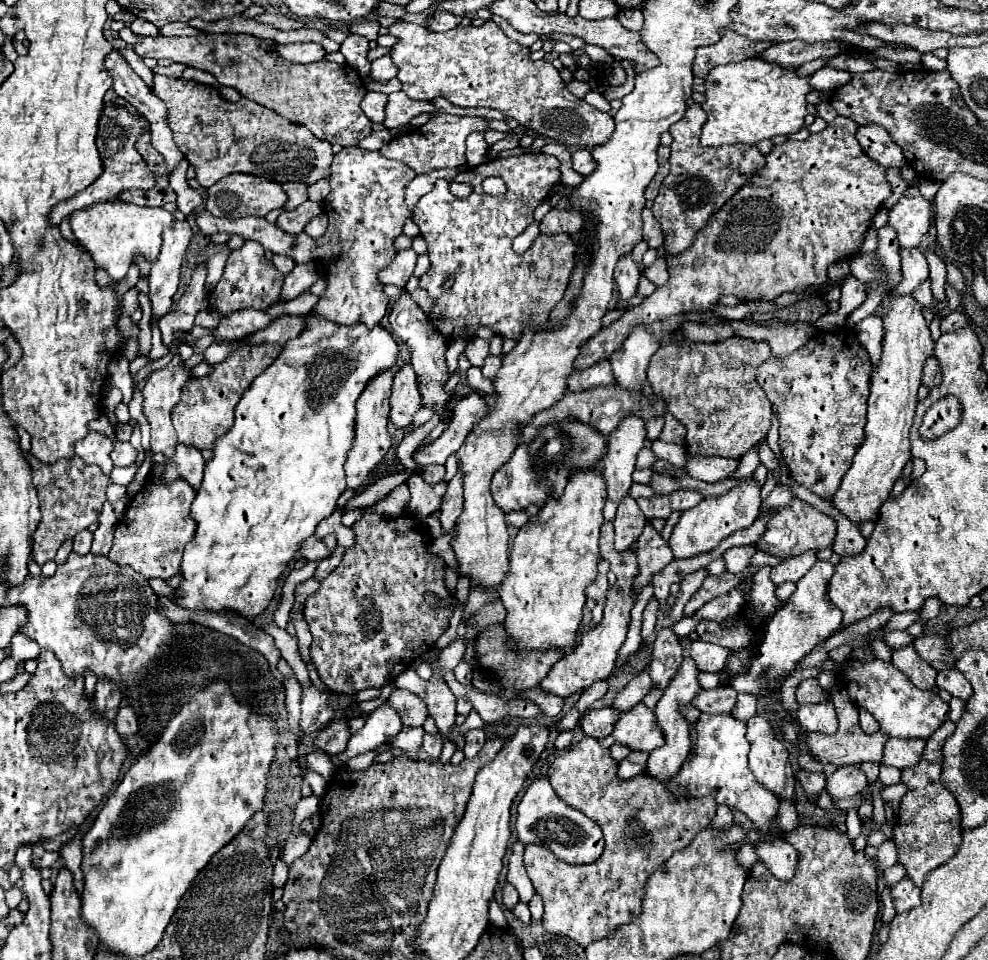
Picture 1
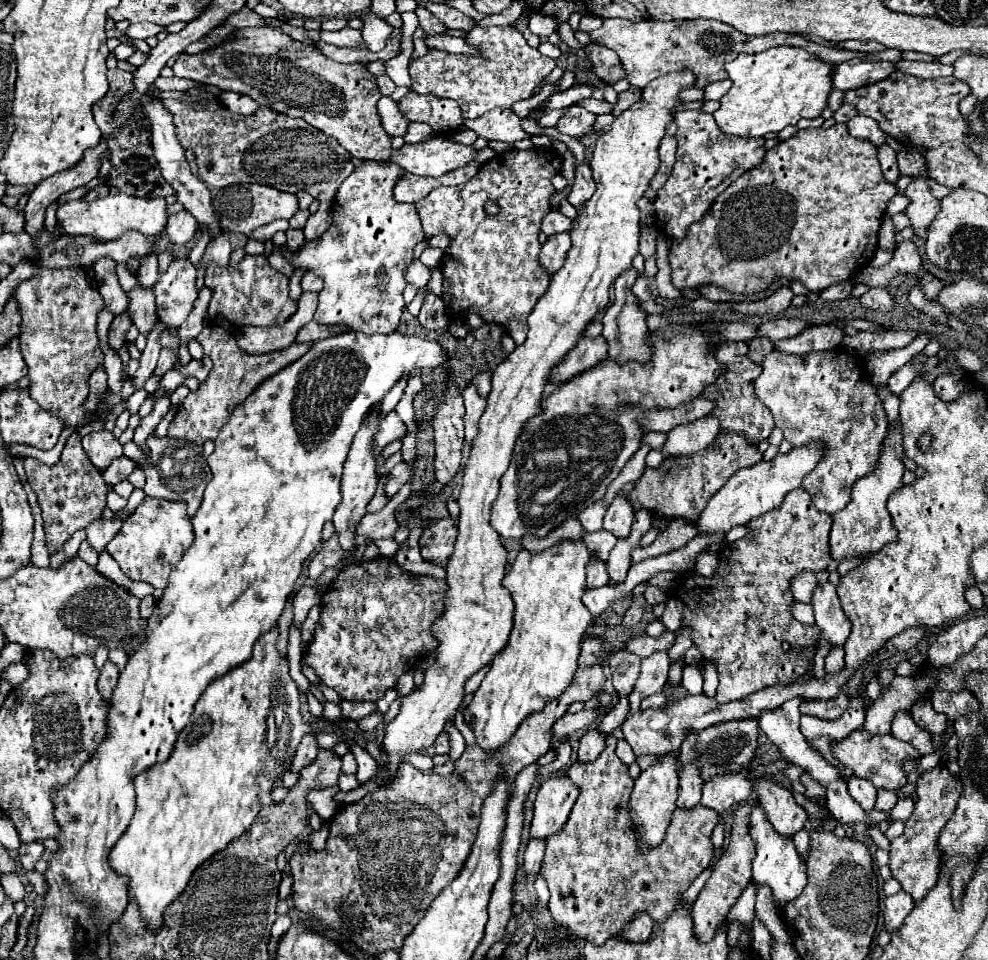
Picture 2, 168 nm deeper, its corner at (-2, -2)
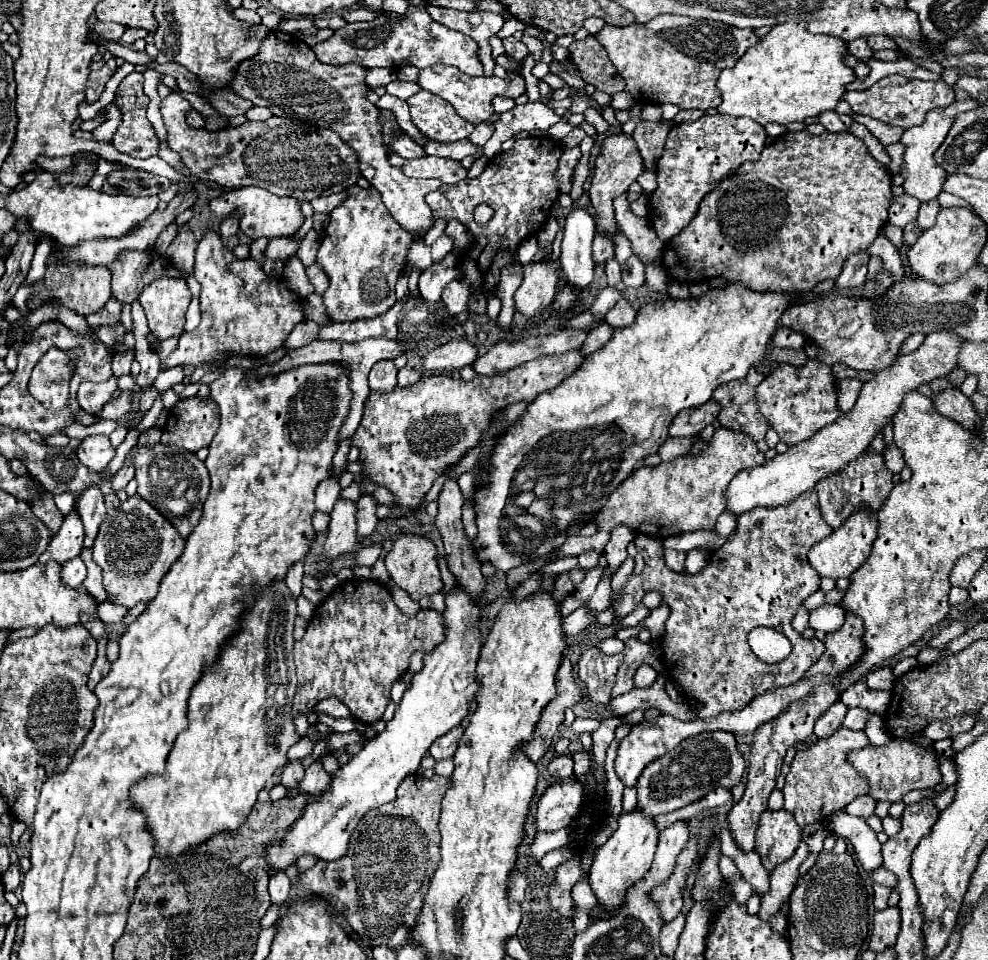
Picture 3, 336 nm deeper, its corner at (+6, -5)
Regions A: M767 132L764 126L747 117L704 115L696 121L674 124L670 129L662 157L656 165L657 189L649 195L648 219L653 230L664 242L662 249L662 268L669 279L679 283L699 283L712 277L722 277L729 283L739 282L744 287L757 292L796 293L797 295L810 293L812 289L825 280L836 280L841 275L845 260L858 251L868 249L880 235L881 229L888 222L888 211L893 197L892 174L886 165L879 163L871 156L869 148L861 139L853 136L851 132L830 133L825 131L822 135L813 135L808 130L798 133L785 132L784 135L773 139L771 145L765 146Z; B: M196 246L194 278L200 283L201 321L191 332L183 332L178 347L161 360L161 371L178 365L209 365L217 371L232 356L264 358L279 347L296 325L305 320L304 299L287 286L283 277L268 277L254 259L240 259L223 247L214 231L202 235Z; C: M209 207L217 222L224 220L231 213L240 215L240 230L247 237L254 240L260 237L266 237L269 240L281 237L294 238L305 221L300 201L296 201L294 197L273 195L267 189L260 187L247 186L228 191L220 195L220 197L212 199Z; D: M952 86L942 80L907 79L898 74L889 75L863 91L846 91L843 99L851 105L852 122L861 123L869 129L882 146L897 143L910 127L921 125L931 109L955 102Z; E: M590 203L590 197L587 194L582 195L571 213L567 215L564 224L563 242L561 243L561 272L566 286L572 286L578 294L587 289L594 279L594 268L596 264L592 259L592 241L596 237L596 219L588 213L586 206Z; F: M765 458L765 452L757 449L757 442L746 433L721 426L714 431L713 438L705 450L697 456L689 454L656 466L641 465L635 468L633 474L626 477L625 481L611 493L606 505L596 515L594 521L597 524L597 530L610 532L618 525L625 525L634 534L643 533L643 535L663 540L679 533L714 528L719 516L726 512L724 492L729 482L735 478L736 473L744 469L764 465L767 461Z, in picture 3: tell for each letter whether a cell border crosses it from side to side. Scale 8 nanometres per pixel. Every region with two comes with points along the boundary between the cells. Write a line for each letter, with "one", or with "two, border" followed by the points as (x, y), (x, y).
A: two, border (766, 146), (755, 160), (745, 161), (708, 192), (689, 222), (664, 244)
B: one
C: one
D: two, border (853, 114), (865, 114), (877, 118), (884, 123), (901, 126), (904, 129)
E: one
F: one

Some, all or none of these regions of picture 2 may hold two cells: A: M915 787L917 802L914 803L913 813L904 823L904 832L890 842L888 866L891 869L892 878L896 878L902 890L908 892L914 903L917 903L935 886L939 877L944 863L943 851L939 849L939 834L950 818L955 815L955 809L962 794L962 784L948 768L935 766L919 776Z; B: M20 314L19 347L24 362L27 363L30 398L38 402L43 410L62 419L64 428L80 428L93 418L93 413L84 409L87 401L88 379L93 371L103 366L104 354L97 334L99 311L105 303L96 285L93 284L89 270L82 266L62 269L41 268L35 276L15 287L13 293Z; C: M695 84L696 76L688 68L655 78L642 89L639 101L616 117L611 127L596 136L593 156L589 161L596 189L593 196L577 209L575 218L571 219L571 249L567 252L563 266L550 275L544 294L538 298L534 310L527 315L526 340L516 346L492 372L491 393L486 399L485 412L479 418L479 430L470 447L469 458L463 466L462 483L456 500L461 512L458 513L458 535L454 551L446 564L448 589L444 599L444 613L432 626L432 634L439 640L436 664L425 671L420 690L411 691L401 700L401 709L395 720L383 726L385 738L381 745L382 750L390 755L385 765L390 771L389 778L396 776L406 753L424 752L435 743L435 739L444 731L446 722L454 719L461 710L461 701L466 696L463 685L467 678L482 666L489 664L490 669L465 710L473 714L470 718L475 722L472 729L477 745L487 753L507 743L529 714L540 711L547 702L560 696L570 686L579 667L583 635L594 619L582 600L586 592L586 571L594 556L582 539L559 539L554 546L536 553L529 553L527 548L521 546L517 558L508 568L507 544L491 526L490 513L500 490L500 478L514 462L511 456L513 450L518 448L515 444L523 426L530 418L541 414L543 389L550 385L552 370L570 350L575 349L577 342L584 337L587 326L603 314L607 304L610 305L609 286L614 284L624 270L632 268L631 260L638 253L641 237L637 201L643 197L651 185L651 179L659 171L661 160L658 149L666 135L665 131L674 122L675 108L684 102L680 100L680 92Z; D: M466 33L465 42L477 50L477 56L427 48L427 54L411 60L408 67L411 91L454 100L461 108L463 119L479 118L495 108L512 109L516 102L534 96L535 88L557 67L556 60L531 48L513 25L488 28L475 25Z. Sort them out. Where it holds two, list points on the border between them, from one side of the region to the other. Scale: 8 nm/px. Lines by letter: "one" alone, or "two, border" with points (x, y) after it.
A: one
B: one
C: two, border (509, 568), (502, 584), (510, 593), (514, 606), (511, 629), (505, 645), (490, 664)
D: one

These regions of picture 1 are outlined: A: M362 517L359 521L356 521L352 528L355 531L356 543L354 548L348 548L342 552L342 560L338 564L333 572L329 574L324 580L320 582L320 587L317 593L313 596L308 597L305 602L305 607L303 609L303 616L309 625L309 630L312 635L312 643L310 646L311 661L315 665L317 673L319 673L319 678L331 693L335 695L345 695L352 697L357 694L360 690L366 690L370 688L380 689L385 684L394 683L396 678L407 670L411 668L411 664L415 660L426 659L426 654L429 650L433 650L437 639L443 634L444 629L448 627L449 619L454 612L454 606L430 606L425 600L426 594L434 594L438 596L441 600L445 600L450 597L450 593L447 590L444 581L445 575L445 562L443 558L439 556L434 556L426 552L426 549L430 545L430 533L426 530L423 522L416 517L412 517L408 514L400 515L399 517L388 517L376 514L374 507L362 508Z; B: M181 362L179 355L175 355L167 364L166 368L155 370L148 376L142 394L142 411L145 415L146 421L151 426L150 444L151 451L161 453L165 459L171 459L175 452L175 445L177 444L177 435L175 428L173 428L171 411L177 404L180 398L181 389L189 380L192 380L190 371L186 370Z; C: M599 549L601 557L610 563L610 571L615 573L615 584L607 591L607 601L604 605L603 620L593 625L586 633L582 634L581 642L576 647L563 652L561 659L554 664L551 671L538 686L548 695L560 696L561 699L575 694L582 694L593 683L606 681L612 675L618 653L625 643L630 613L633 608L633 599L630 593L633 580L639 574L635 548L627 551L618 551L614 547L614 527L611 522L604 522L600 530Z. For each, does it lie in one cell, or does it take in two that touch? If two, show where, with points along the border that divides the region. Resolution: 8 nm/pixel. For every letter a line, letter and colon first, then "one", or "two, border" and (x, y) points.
A: one
B: one
C: one

